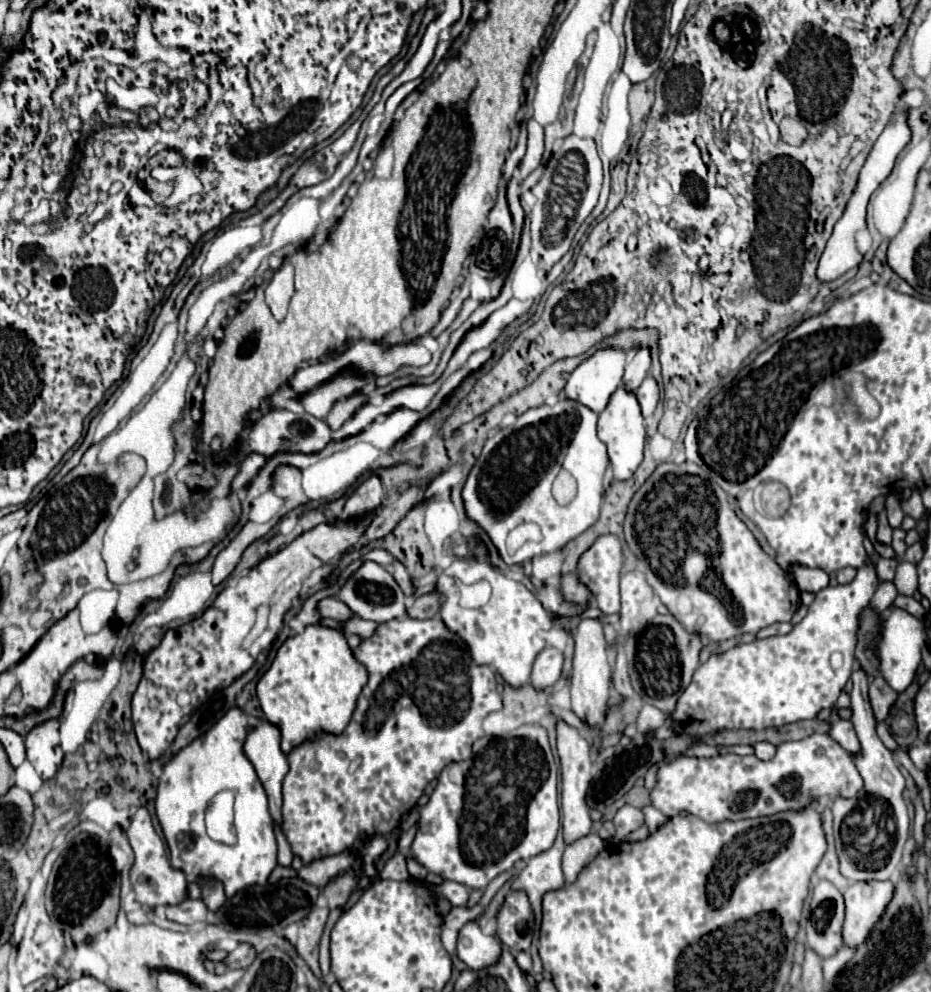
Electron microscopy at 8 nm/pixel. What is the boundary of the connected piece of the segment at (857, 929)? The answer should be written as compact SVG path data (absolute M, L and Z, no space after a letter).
M856 882L844 892L846 920L842 926L842 940L848 948L858 948L870 934L872 926L886 910L890 894L894 890L892 882Z

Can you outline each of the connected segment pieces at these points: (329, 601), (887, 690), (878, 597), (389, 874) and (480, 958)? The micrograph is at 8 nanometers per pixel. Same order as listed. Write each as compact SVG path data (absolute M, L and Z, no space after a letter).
M324 598L318 604L318 608L324 618L334 618L338 622L346 622L346 620L354 618L354 612L342 600L336 600L336 598Z
M878 676L878 678L874 678L874 682L870 682L868 696L870 696L870 704L874 710L876 722L884 722L888 718L892 704L896 702L898 694L886 684L886 680L882 676Z
M884 582L884 584L880 584L880 586L876 588L874 598L872 598L872 606L874 606L878 612L884 612L884 610L894 602L896 594L898 594L898 592L896 592L894 584L892 584L892 582Z
M404 854L392 856L384 864L384 868L378 872L378 878L390 878L390 880L406 880L406 878L410 878L410 874L406 870L406 858L404 858Z
M468 922L458 934L456 952L470 970L482 970L500 962L502 944L494 936L484 936L476 922Z

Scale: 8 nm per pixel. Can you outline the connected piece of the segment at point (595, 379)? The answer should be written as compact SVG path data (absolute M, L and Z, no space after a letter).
M598 350L570 374L570 380L564 388L566 398L576 400L600 414L608 406L610 396L622 384L624 364L626 352Z

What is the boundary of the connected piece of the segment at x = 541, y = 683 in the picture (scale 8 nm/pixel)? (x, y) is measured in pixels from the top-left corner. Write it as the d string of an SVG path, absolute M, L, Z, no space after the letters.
M544 648L536 662L534 662L534 668L532 668L532 682L538 686L538 688L546 688L546 686L552 686L558 682L560 678L560 672L562 672L562 664L564 664L564 654L556 648Z

